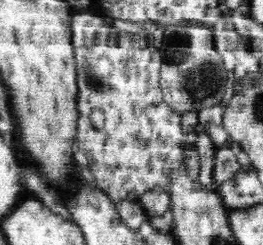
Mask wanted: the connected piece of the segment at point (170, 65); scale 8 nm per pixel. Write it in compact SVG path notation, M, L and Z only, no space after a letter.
M178 22L176 26L170 28L158 28L163 31L163 41L159 47L162 56L162 68L160 68L160 89L165 94L165 101L177 112L200 111L203 108L210 108L222 102L224 98L224 89L228 80L228 70L224 65L224 61L220 52L214 46L214 33L207 26L199 26L198 24L181 24Z

